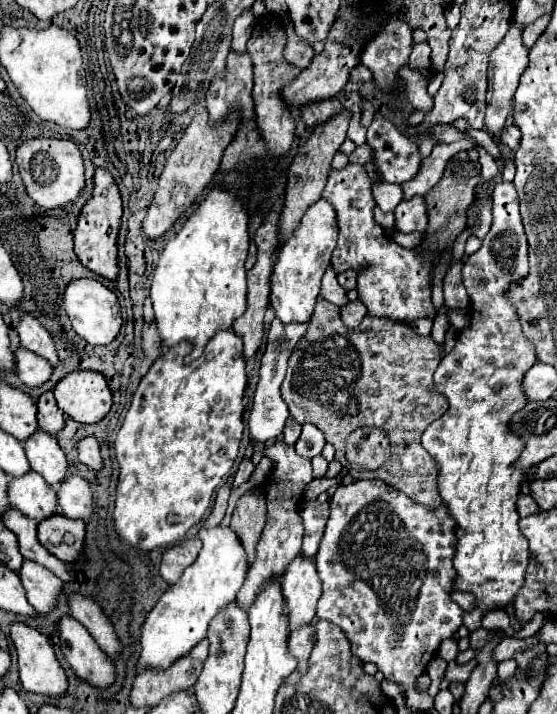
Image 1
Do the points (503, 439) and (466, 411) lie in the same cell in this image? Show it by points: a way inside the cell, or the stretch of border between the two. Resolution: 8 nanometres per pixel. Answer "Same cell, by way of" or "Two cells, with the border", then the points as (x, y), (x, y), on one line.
Same cell, by way of (497, 435)

